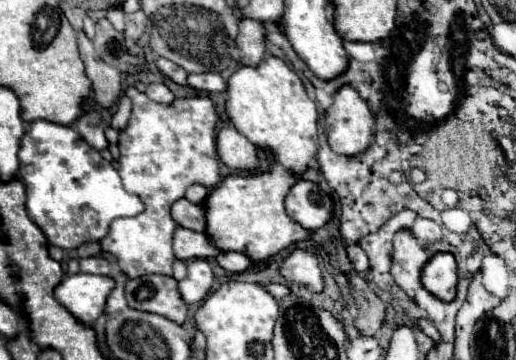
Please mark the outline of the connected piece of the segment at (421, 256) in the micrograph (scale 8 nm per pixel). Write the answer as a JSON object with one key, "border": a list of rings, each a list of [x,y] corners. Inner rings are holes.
{"border":[[[403,228],[395,234],[395,238],[393,238],[393,278],[411,298],[415,296],[415,290],[421,288],[421,270],[427,260],[429,260],[427,250],[417,242],[417,238],[413,236],[411,230]]]}

